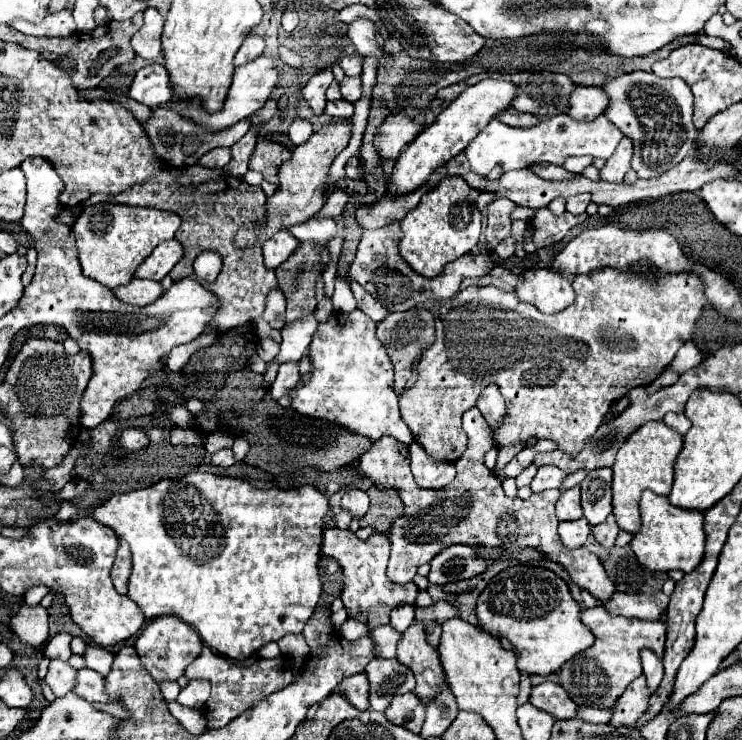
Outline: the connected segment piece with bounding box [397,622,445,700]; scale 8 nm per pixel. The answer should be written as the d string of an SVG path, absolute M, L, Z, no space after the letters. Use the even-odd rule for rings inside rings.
M413 622L397 642L397 660L407 664L417 680L415 694L421 700L429 700L439 692L439 684L443 684L443 666L439 662L439 654L425 640L423 622Z

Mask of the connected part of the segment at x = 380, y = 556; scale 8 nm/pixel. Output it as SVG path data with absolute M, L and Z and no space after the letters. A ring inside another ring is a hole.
M327 528L323 532L323 546L321 552L335 558L341 568L343 568L343 582L345 588L341 592L341 600L345 604L345 608L349 608L349 616L363 622L369 630L379 626L379 624L387 624L389 622L389 612L403 604L413 606L415 598L419 594L417 584L409 582L405 586L393 584L385 574L390 558L391 542L387 534L373 534L367 540L359 540L351 530L341 530L341 528Z

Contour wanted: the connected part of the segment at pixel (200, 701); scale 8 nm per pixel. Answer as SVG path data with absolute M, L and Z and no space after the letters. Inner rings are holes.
M193 680L193 682L189 682L189 684L181 690L177 702L183 704L183 706L201 708L201 706L207 702L207 698L209 698L209 682Z

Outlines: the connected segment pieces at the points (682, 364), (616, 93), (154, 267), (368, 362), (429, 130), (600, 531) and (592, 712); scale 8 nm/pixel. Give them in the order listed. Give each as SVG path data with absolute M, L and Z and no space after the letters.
M685 342L677 356L673 358L673 362L669 364L669 370L673 372L687 372L689 368L695 368L697 364L701 364L705 360L705 354L697 348L695 342Z
M629 72L623 76L607 76L601 86L609 96L605 116L621 128L635 144L633 170L639 178L657 178L677 166L693 148L697 128L693 128L693 94L685 80L659 78L653 72Z
M173 238L167 242L161 242L151 256L139 266L135 276L149 278L149 280L161 280L171 272L171 268L183 258L183 246Z
M353 310L349 314L333 314L325 324L319 324L313 334L309 356L313 360L313 376L309 384L297 384L291 392L291 408L299 414L333 420L351 432L367 436L371 440L379 440L381 436L393 436L403 444L411 444L413 436L409 428L403 424L399 414L399 396L393 390L393 362L389 360L383 342L375 336L375 322L369 320L361 310Z
M481 80L473 86L469 86L465 92L461 92L437 118L433 124L425 126L425 130L401 152L397 158L393 176L391 176L391 192L393 194L409 194L415 188L423 186L429 178L429 174L443 166L447 160L457 156L465 150L465 146L485 128L485 124L503 108L511 106L511 100L515 96L515 86L511 82L503 80Z
M609 514L603 524L593 526L593 536L595 536L595 540L597 540L601 546L605 546L605 548L611 548L611 546L615 544L617 534L619 534L619 526L617 526L613 514Z
M579 706L573 718L583 720L583 722L591 722L591 724L601 724L601 722L607 722L609 716L611 716L611 710L597 710L597 708L589 708L589 706Z

